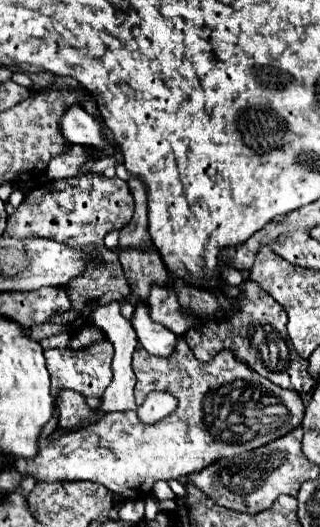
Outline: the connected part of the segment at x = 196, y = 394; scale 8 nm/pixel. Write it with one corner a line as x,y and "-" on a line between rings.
178,337
178,343
174,347
174,353
170,357
156,357
146,353
142,347
134,351
134,373
136,373
136,405
142,405
144,397
150,391
168,391
174,397
178,397
178,407
168,417
160,419
154,425
146,425
138,419
136,411
118,411
118,413
106,413
102,421
96,421
94,425
88,425
84,429
78,429
74,433
62,435
56,441
46,443
40,447
40,453
36,459
20,459
16,461
16,469
26,475
34,475
38,481
94,481
110,489
112,493
122,495
124,499
140,499
152,493
152,485
158,479
182,479
190,473
196,473
198,469
204,469
206,465
234,457
238,453
258,449
278,437
284,437
286,433
294,431
302,417
304,417
304,399
300,393
294,393
290,389
282,389
268,381
266,377
254,373
248,365
242,365
234,357
232,351
220,351
214,359
208,363
198,361
186,339

